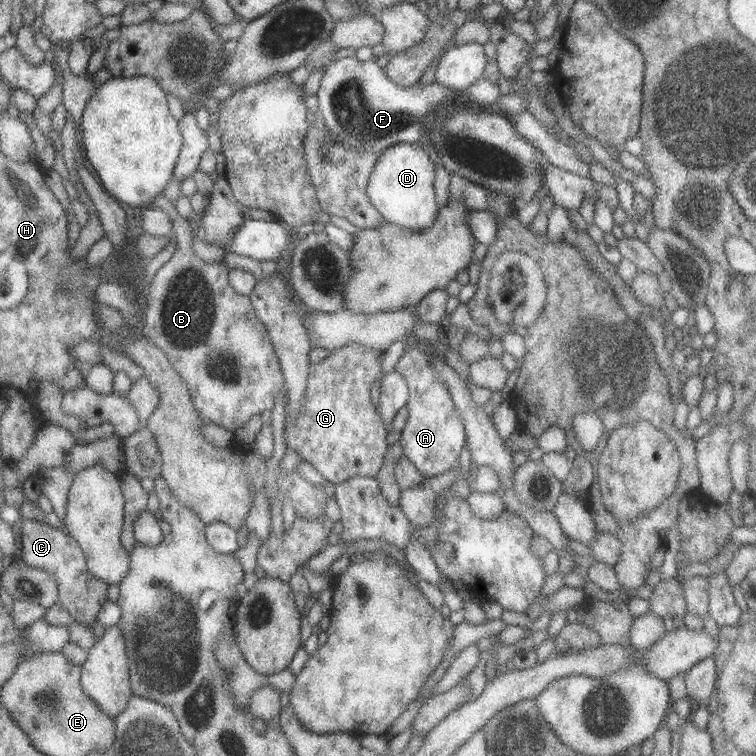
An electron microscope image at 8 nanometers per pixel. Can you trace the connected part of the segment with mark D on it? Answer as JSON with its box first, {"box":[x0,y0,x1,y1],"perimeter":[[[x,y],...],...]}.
{"box":[365,143,438,232],"perimeter":[[[418,143],[394,144],[378,155],[378,159],[375,161],[372,171],[369,173],[365,196],[367,196],[369,204],[379,212],[384,222],[401,226],[401,228],[407,228],[411,232],[419,232],[419,230],[427,228],[435,220],[438,211],[432,188],[435,169],[436,166],[429,160],[428,151],[424,145]]]}

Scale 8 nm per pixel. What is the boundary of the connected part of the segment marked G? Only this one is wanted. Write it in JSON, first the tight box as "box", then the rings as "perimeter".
{"box":[282,343,387,483],"perimeter":[[[355,343],[331,349],[327,356],[313,362],[309,367],[303,399],[294,418],[290,422],[285,422],[284,418],[282,435],[283,444],[289,449],[287,452],[295,452],[304,462],[311,464],[327,482],[340,483],[356,476],[371,478],[381,468],[387,448],[387,431],[369,396],[373,384],[380,381],[382,376],[379,358],[383,353],[383,349],[366,349]]]}

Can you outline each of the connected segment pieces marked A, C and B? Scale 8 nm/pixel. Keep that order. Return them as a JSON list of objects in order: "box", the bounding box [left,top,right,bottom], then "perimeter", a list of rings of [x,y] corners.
[{"box":[393,334,465,478],"perimeter":[[[413,334],[403,337],[405,347],[403,353],[393,367],[393,371],[401,374],[407,384],[408,400],[404,407],[407,417],[404,428],[399,431],[398,444],[402,455],[426,478],[456,469],[461,448],[465,445],[464,429],[457,417],[449,394],[444,385],[433,375],[433,368],[426,358],[427,352],[422,341]]]},{"box":[16,519,108,627],"perimeter":[[[22,519],[19,526],[21,548],[16,552],[16,563],[47,572],[57,585],[58,605],[67,610],[73,622],[92,627],[99,608],[107,601],[108,584],[87,572],[85,557],[79,545],[64,531],[30,519]]]},{"box":[138,193,284,431],"perimeter":[[[162,193],[153,197],[149,204],[146,204],[146,208],[161,210],[167,214],[167,218],[171,220],[171,226],[173,226],[173,232],[175,234],[176,247],[171,257],[165,262],[156,272],[149,283],[148,294],[145,297],[145,308],[143,308],[143,328],[138,333],[141,337],[147,339],[151,344],[155,345],[163,354],[165,354],[169,364],[173,371],[179,376],[181,383],[187,390],[188,398],[193,410],[196,411],[197,417],[200,417],[203,425],[211,424],[217,425],[225,430],[235,431],[242,427],[250,418],[259,415],[264,410],[269,411],[276,400],[278,393],[284,389],[284,381],[282,380],[282,373],[280,372],[280,366],[278,360],[274,354],[272,344],[268,339],[265,327],[253,312],[251,304],[248,300],[248,296],[241,296],[237,294],[228,284],[227,273],[229,269],[223,262],[213,262],[201,260],[193,250],[191,249],[191,237],[189,237],[189,221],[182,216],[179,216],[174,209],[174,205],[171,205]]]}]

